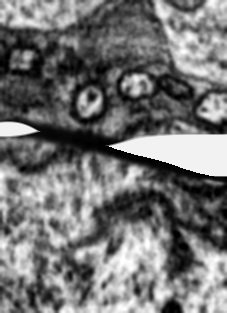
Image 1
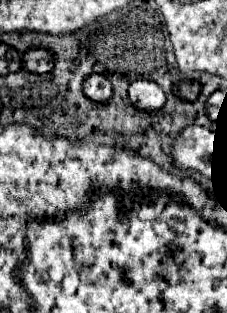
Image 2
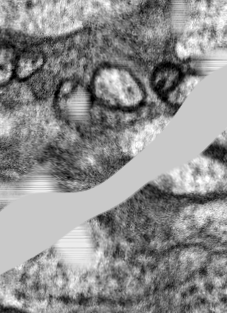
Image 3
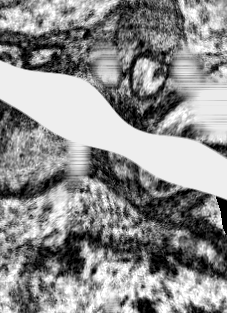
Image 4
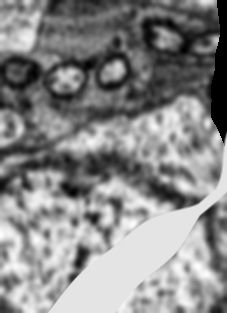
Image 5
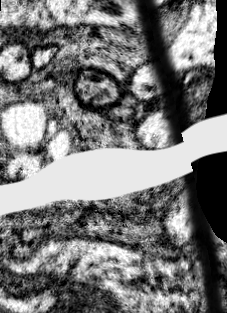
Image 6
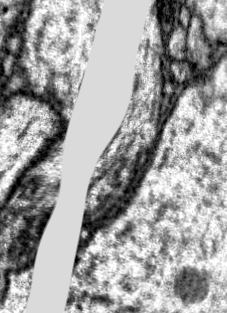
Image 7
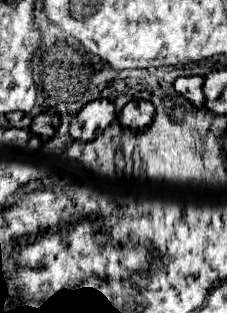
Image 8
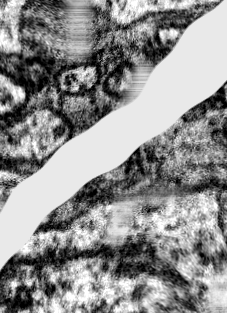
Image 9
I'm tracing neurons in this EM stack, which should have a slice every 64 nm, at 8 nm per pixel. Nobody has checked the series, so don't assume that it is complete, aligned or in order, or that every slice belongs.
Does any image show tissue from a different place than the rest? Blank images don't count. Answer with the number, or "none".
7

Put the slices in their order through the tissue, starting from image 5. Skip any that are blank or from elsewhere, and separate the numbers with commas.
5, 2, 1, 4, 9, 8, 3, 6

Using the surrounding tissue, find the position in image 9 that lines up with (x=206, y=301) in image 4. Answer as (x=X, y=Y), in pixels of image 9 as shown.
(x=16, y=287)

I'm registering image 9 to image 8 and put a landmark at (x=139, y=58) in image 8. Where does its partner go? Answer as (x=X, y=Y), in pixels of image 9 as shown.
(x=127, y=13)

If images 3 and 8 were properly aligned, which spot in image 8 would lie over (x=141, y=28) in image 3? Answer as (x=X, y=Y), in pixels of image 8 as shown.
(x=71, y=68)

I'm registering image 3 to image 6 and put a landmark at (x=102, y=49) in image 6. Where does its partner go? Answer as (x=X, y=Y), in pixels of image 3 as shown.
(x=75, y=59)

